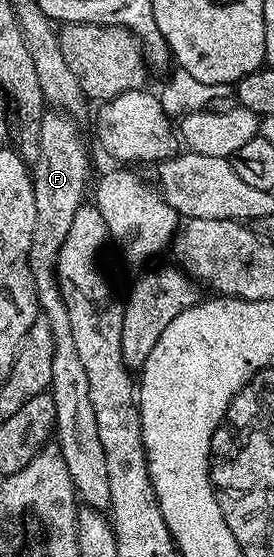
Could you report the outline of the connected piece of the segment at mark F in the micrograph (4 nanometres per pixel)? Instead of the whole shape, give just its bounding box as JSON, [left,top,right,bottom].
[29,112,111,512]

